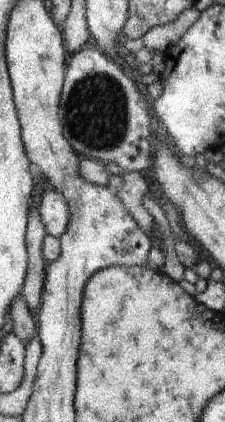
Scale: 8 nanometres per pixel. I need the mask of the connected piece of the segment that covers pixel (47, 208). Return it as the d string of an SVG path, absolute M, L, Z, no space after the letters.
M45 189L40 195L38 212L47 234L58 237L65 231L68 222L68 205L57 190Z

